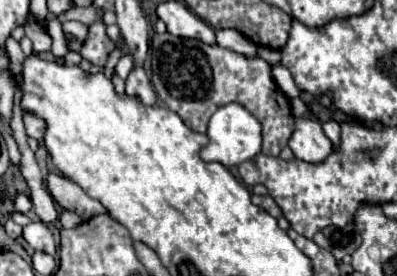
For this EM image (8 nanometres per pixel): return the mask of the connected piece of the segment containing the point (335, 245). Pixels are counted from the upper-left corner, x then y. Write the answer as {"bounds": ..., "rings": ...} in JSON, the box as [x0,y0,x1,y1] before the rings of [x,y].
{"bounds":[314,225,360,259],"rings":[[[346,225],[342,229],[338,227],[326,227],[324,231],[314,235],[314,243],[320,245],[322,249],[330,251],[336,259],[342,259],[344,255],[352,255],[360,243],[360,231],[356,229],[356,225]]]}

